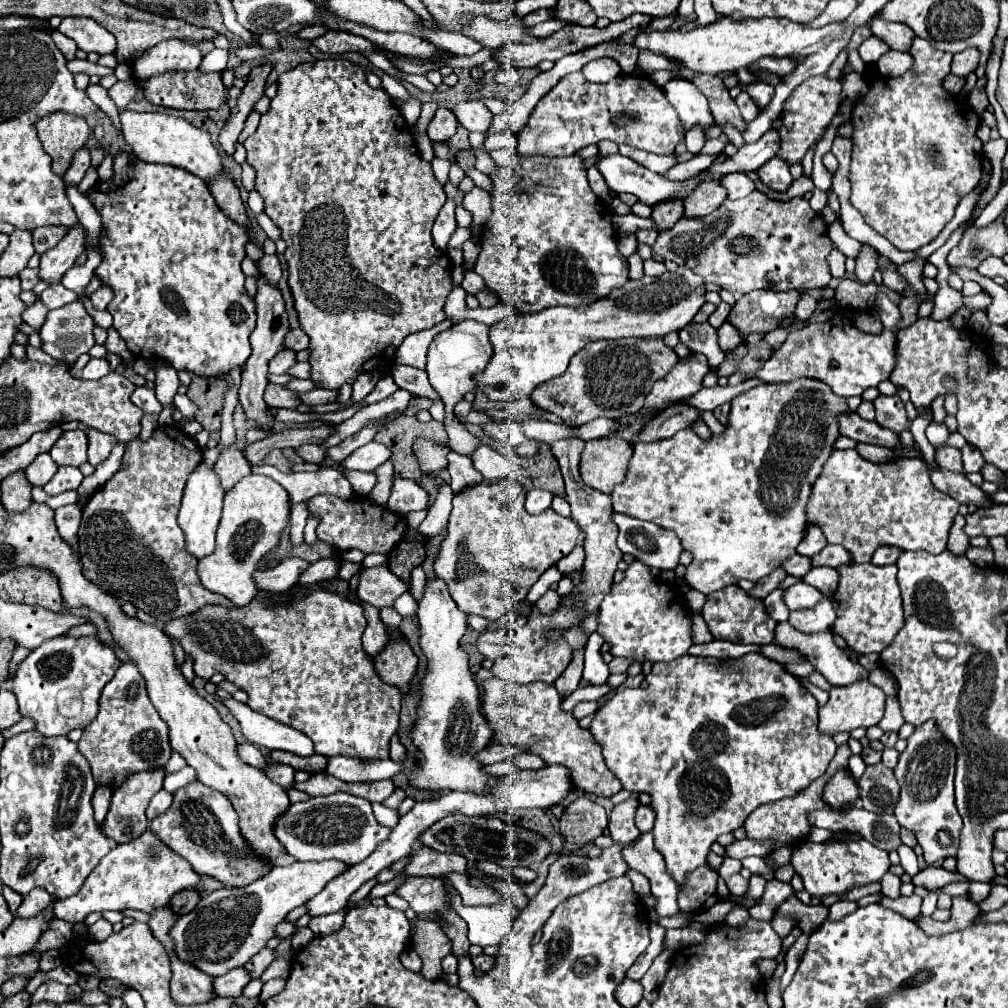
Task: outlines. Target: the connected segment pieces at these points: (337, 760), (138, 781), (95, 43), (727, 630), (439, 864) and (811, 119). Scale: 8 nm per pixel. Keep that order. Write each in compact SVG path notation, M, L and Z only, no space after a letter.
M335 756L327 762L327 772L345 782L367 782L383 780L397 774L401 763L393 760L353 760L349 756Z
M165 770L139 772L131 776L113 792L111 808L103 822L103 832L107 838L119 842L129 842L147 828L147 818L143 820L145 808L153 794L163 788Z
M65 18L59 26L59 32L75 40L75 44L85 52L113 54L117 48L115 36L89 18Z
M729 586L723 590L717 590L713 594L707 596L703 610L701 610L713 638L717 640L729 640L735 644L771 644L775 638L775 622L767 616L763 602L751 598L745 590L741 590L739 586Z
M421 846L411 854L409 864L403 868L403 874L409 876L443 876L449 872L465 872L467 874L467 860L457 854L443 854L433 852L433 848Z
M819 74L819 76L811 76L805 82L801 82L795 90L797 94L791 94L785 104L783 104L783 112L781 112L781 126L777 128L779 134L779 152L777 156L781 160L785 160L785 164L801 164L803 156L807 154L807 150L823 136L825 128L831 124L833 116L839 110L841 104L841 80L831 80L827 78L827 74Z

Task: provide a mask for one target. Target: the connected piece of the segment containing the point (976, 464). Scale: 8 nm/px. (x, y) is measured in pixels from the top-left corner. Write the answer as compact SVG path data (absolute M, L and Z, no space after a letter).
M965 444L961 452L963 452L963 470L967 474L969 472L979 472L983 468L985 460L983 460L983 456L981 456L981 452L977 448L973 448L971 444Z

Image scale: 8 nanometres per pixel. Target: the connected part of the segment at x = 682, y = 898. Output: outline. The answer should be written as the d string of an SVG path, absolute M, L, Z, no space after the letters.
M707 864L689 872L677 894L681 912L703 912L717 902L717 872Z

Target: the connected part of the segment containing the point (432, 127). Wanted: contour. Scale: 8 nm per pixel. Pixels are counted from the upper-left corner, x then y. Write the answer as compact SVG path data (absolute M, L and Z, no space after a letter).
M437 108L435 116L427 126L427 136L431 138L431 142L445 142L455 134L455 130L457 130L457 118L453 116L453 112Z

